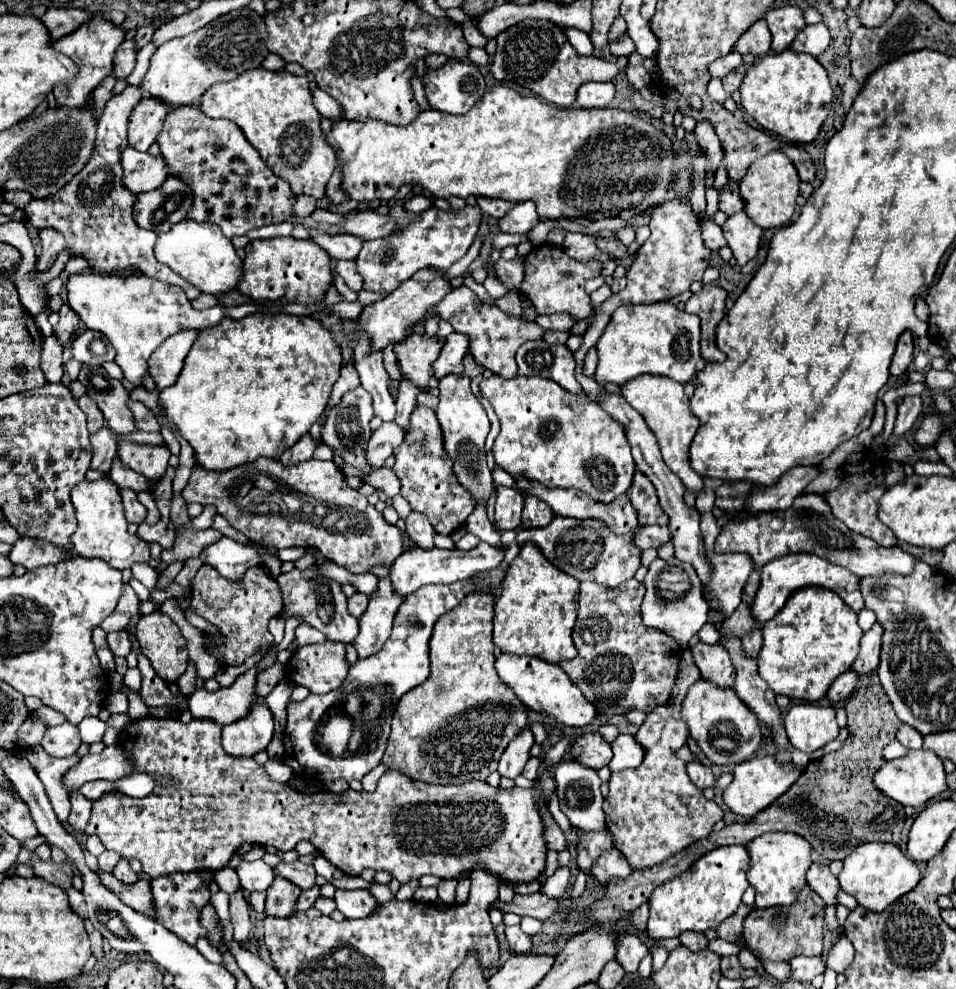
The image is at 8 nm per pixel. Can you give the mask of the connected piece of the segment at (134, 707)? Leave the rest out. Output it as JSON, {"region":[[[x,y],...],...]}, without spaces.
{"region":[[[123,685],[121,687],[121,691],[123,693],[127,693],[127,697],[129,697],[129,717],[135,721],[135,719],[143,719],[143,717],[147,717],[147,705],[143,703],[143,699],[139,697],[139,695],[135,695],[135,693],[129,693],[129,689]]]}

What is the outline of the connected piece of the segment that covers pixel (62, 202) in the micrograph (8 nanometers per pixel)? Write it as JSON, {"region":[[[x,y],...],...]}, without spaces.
{"region":[[[127,87],[121,95],[115,95],[107,101],[99,125],[97,125],[97,145],[93,151],[93,157],[89,159],[89,165],[73,177],[65,189],[57,191],[53,197],[45,201],[33,199],[25,205],[25,215],[29,223],[41,231],[41,229],[55,229],[65,237],[65,247],[69,249],[71,257],[83,257],[89,261],[89,267],[99,273],[111,273],[115,269],[135,269],[151,277],[159,277],[161,281],[169,281],[173,285],[185,287],[185,293],[189,299],[197,299],[201,293],[193,289],[193,285],[181,281],[167,265],[161,265],[153,255],[153,245],[157,239],[157,233],[145,231],[137,227],[133,221],[133,203],[135,195],[125,189],[121,183],[123,169],[121,169],[121,151],[119,147],[127,147],[125,141],[125,129],[131,109],[141,101],[141,89]]]}

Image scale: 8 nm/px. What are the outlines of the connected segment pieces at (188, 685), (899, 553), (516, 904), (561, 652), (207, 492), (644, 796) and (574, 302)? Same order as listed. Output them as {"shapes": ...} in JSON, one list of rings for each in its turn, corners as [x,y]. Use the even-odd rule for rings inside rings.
{"shapes":[[[[189,661],[189,667],[187,667],[185,675],[181,675],[181,677],[177,679],[177,687],[179,687],[179,693],[181,693],[183,697],[187,697],[187,695],[191,695],[191,693],[195,691],[195,679],[197,679],[195,663]]],[[[801,495],[793,501],[793,509],[777,511],[777,513],[763,513],[761,517],[749,517],[749,521],[735,521],[729,519],[717,541],[715,541],[717,553],[747,553],[751,555],[755,569],[759,571],[765,563],[769,563],[775,557],[783,557],[789,553],[813,553],[819,557],[825,557],[827,561],[845,567],[853,575],[867,577],[867,575],[881,575],[883,571],[895,571],[901,575],[907,575],[913,571],[913,565],[917,563],[915,557],[905,553],[899,547],[887,549],[877,545],[873,539],[855,535],[851,529],[845,529],[841,521],[835,521],[829,505],[821,495]]],[[[543,893],[533,895],[515,895],[511,903],[493,901],[489,909],[499,909],[501,913],[515,913],[519,917],[535,917],[535,919],[549,919],[557,911],[557,899],[549,899]]],[[[523,545],[511,561],[503,579],[503,593],[495,603],[493,643],[501,653],[539,657],[547,663],[561,663],[577,657],[571,633],[577,617],[579,581],[553,569],[535,545]]],[[[261,457],[249,465],[241,465],[225,473],[209,473],[207,469],[195,467],[189,485],[183,489],[183,499],[187,503],[215,505],[231,527],[255,543],[275,545],[277,549],[315,547],[323,553],[323,557],[335,561],[337,565],[345,565],[353,573],[367,573],[373,565],[393,563],[403,553],[403,541],[409,541],[407,533],[401,533],[395,525],[389,525],[363,495],[347,485],[343,471],[333,461],[309,459],[297,467],[285,469],[279,461]]],[[[685,649],[681,653],[679,675],[677,675],[677,683],[673,687],[671,699],[667,701],[667,705],[661,705],[661,707],[653,709],[653,713],[647,715],[645,723],[635,733],[635,741],[645,751],[645,757],[643,757],[641,765],[637,769],[625,769],[625,771],[611,773],[609,795],[603,801],[605,823],[607,823],[607,829],[609,829],[611,837],[613,837],[613,845],[629,859],[629,863],[635,869],[657,865],[657,863],[673,857],[675,853],[683,851],[685,847],[693,845],[695,841],[707,837],[711,833],[713,825],[723,819],[723,809],[715,801],[707,801],[699,789],[693,789],[693,785],[691,785],[691,781],[689,781],[689,777],[685,773],[685,763],[681,759],[677,759],[677,755],[675,755],[677,749],[679,749],[679,743],[685,743],[687,735],[689,735],[687,725],[681,719],[681,703],[683,703],[689,687],[693,683],[697,683],[699,679],[701,679],[701,673],[693,665],[691,651]]],[[[543,243],[523,259],[523,267],[525,267],[525,275],[519,287],[521,295],[533,303],[539,315],[569,313],[575,321],[583,321],[593,313],[591,301],[583,289],[583,283],[589,277],[597,277],[601,273],[601,261],[591,259],[591,261],[579,263],[573,257],[569,257],[561,247]]]]}

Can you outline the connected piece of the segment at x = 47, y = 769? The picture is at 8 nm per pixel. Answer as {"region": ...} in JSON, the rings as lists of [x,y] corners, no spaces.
{"region":[[[37,745],[27,751],[27,759],[35,767],[39,779],[43,781],[45,791],[53,803],[55,815],[59,817],[59,821],[67,821],[67,817],[69,817],[69,791],[63,785],[63,777],[65,777],[63,773],[67,769],[71,769],[73,765],[77,765],[81,757],[71,755],[65,759],[57,759],[57,757],[47,755],[43,751],[43,747]]]}

